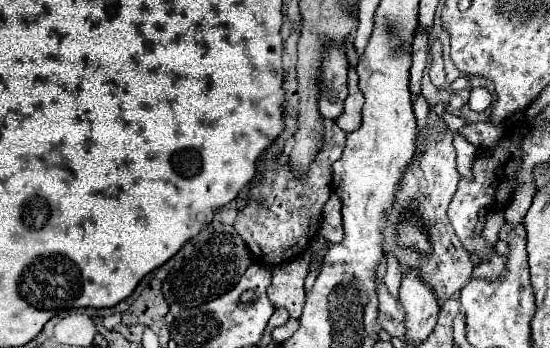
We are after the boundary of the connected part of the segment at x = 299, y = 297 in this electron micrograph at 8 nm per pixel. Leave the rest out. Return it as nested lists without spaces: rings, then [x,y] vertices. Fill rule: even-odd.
[[[310,252],[294,260],[286,260],[272,270],[270,290],[267,295],[274,308],[286,308],[290,316],[300,316],[304,308],[304,278],[308,276]]]

